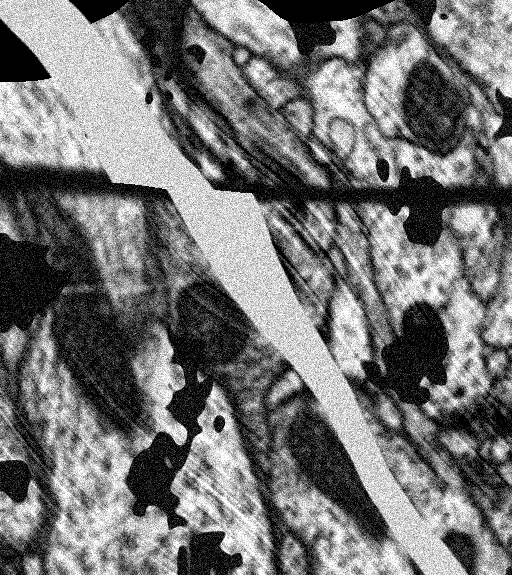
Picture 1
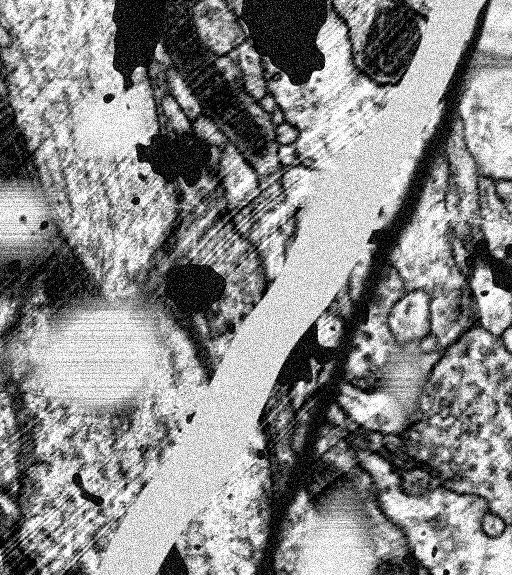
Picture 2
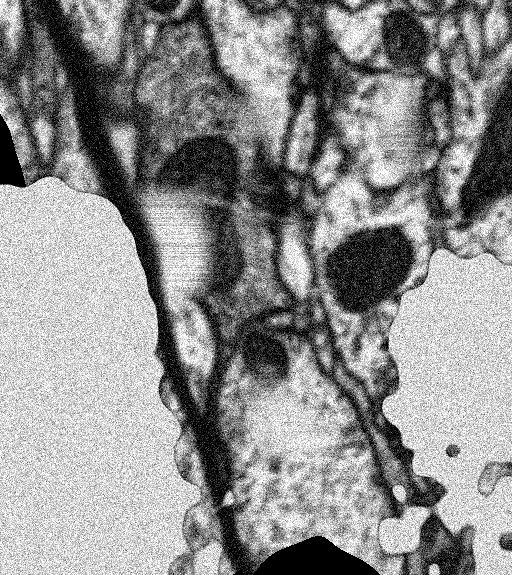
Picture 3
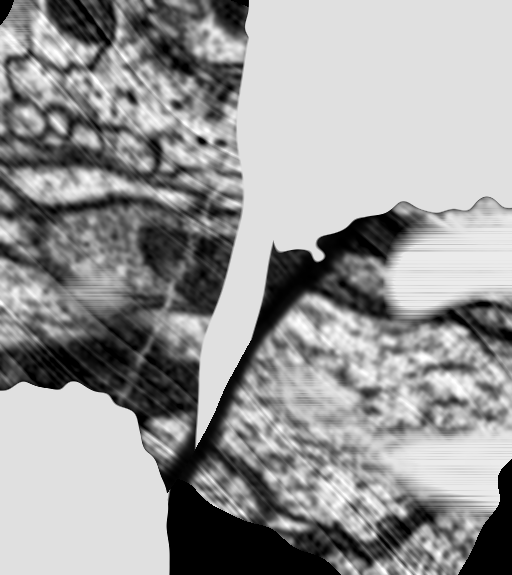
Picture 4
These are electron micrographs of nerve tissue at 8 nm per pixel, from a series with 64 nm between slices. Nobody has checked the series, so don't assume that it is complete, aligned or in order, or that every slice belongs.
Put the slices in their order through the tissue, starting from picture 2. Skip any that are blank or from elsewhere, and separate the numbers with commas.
2, 1, 4, 3

